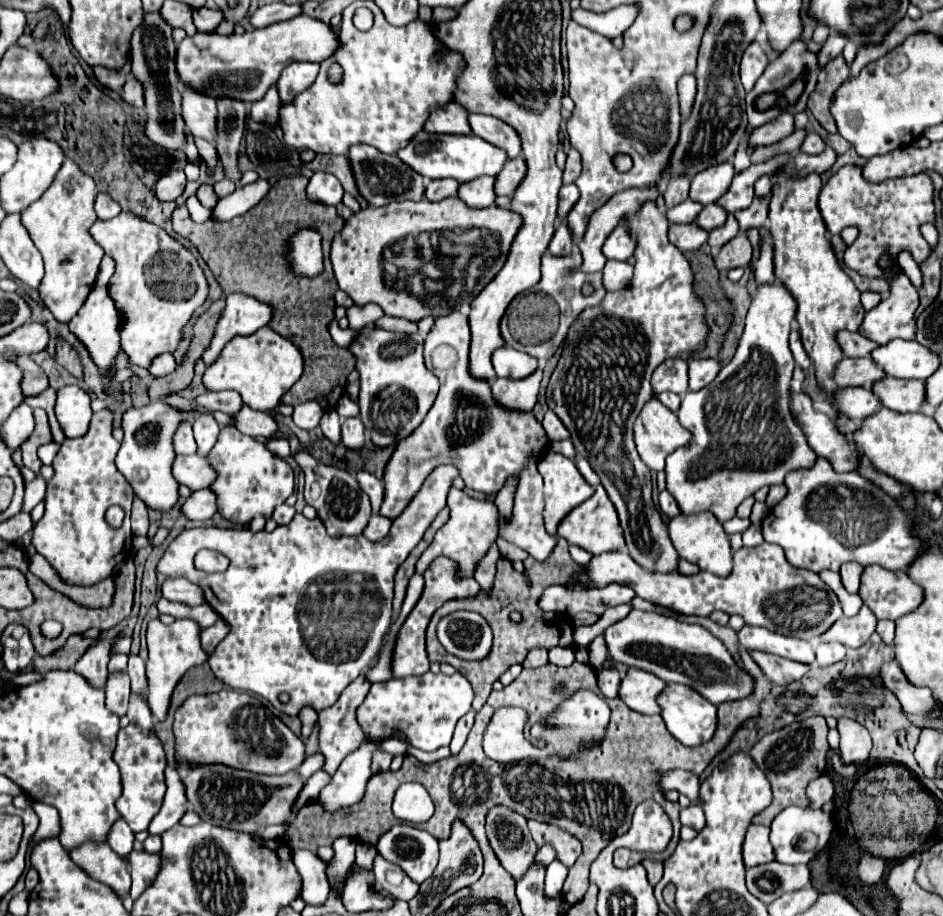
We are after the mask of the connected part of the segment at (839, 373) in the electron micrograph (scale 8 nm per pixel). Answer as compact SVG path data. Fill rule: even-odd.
M844 357L834 369L834 383L838 387L870 387L874 381L882 379L884 371L876 367L870 357L848 359Z

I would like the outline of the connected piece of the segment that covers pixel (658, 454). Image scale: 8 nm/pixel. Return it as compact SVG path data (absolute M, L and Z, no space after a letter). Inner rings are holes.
M652 397L638 413L634 423L634 443L640 459L652 471L662 471L664 459L688 441L690 431L686 431L678 423L676 413L664 407L656 397Z

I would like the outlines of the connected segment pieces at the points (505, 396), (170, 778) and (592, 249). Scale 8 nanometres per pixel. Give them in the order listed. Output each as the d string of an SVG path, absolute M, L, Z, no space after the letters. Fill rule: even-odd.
M542 367L532 373L532 377L524 377L520 381L508 381L508 379L496 379L492 393L500 405L514 411L530 411L536 403L538 387L542 381Z
M166 767L164 775L166 775L166 797L160 813L152 819L152 825L148 827L150 835L162 835L164 831L168 831L180 821L184 811L190 809L178 771L174 767Z
M658 187L654 189L626 189L616 193L614 197L610 197L606 201L604 207L596 209L594 215L590 217L588 229L584 239L578 243L580 251L582 251L582 273L594 273L594 271L602 271L606 257L602 255L600 247L604 243L604 239L608 237L608 233L612 233L612 229L630 213L638 211L640 203L648 201L648 199L656 199L660 193Z

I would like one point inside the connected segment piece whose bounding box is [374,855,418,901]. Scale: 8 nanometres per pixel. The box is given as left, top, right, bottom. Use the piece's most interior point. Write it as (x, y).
(389, 878)

